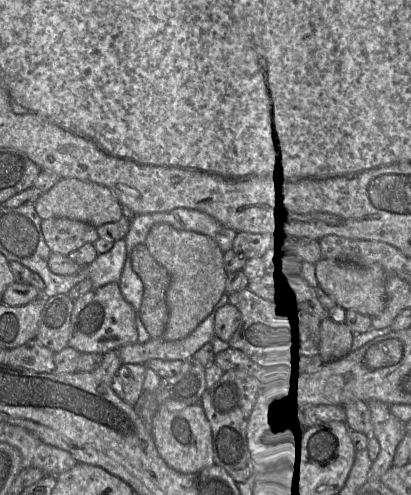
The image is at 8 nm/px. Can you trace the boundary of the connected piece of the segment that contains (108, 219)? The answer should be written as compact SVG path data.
M60 178L49 191L39 196L34 207L42 220L68 218L93 227L116 222L123 217L122 205L109 188L76 178Z

